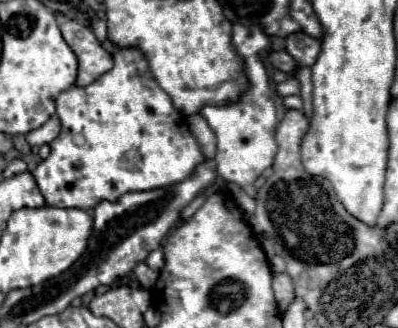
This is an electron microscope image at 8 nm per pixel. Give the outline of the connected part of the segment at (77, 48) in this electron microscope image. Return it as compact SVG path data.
M64 21L60 25L60 31L68 47L78 57L78 87L86 87L88 83L96 81L102 73L112 69L112 55L104 51L100 41L88 27L78 21Z

